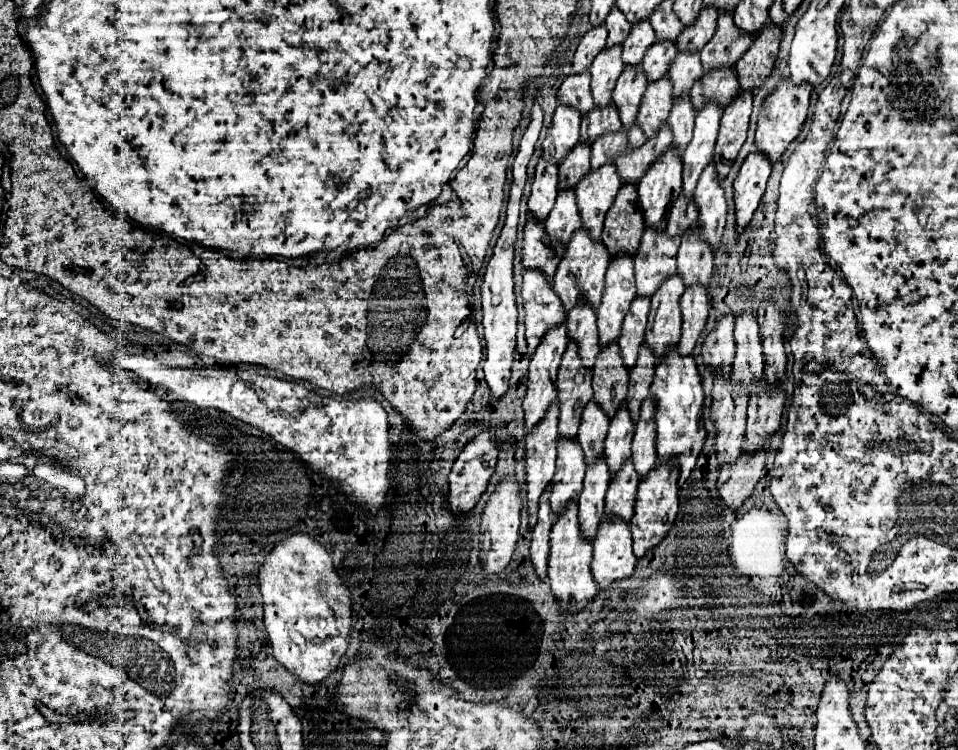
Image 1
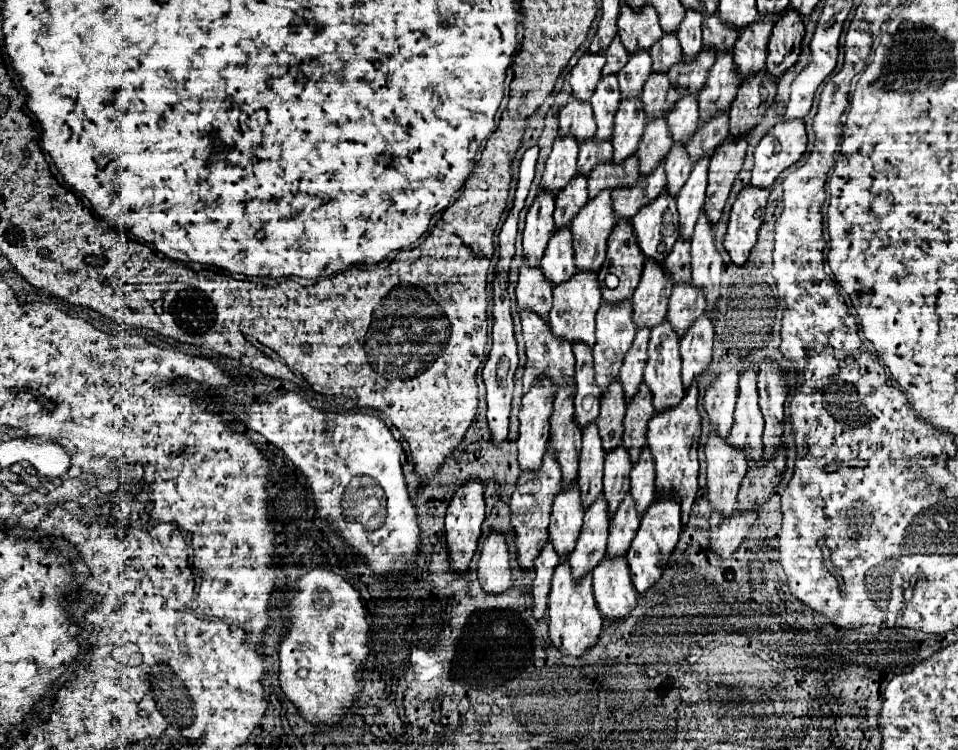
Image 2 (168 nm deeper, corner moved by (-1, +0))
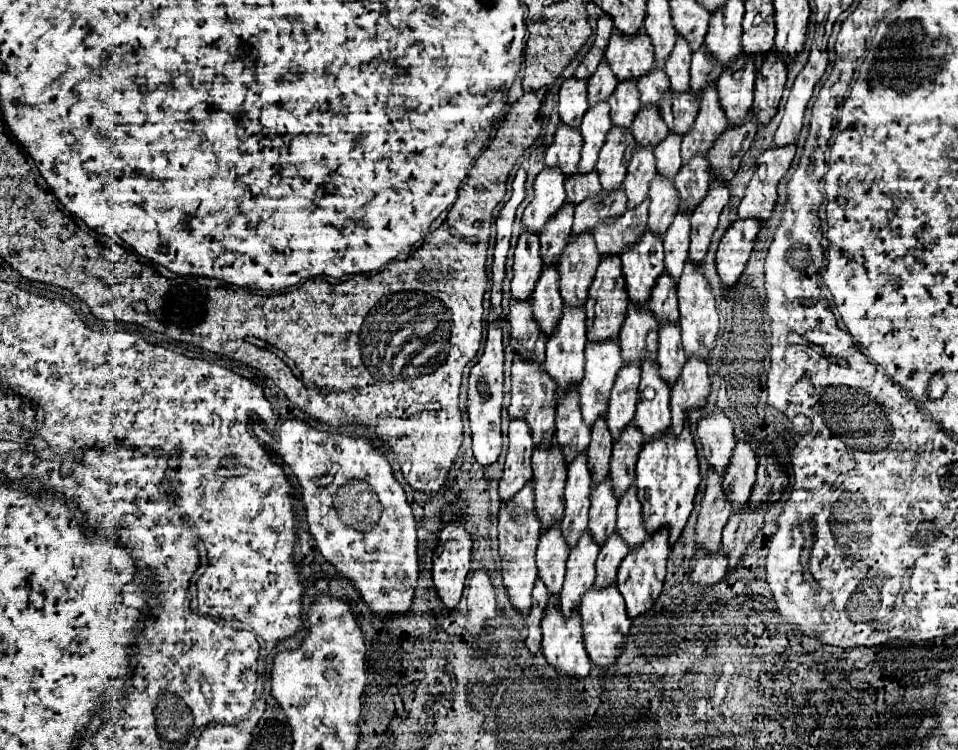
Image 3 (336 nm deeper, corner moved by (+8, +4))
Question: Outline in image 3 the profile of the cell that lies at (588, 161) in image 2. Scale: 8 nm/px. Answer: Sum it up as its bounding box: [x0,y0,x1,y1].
[565,172,601,204]

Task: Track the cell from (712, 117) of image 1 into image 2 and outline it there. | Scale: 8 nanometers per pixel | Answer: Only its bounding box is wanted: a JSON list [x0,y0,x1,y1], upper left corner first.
[678,156,708,238]

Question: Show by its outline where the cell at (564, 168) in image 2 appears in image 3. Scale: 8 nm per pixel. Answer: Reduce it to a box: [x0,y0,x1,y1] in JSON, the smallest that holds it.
[523,170,565,234]

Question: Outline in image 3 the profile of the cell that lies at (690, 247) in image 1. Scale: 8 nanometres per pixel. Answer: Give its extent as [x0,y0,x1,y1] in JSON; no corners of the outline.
[657,324,685,386]

